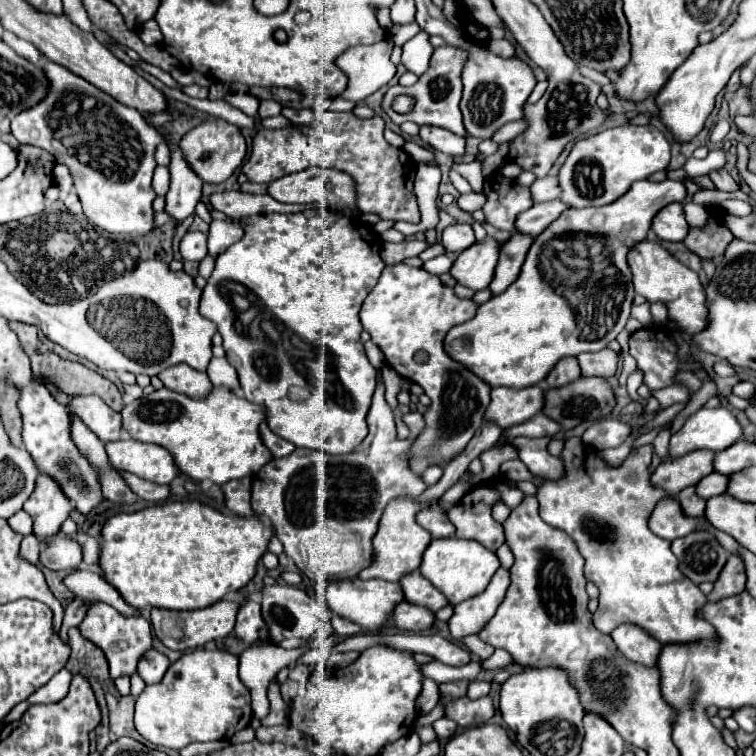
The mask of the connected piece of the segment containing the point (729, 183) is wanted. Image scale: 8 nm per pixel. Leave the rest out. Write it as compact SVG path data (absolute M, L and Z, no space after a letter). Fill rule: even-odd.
M725 169L709 171L709 179L713 181L715 189L719 189L719 191L737 191L739 189L739 185L735 183L735 179Z

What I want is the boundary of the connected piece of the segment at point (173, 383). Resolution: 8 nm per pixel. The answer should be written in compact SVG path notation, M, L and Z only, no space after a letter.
M175 365L169 367L165 371L161 371L159 379L163 381L163 385L167 389L179 391L179 393L187 393L191 397L205 397L207 391L211 391L211 381L207 379L207 373L195 371L187 365Z

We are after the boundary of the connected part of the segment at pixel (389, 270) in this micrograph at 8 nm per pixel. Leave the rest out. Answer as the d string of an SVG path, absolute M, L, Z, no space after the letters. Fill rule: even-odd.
M405 263L385 267L379 283L363 301L359 315L371 341L383 351L387 363L401 377L421 385L425 395L431 397L431 407L425 413L425 431L415 437L411 447L411 469L415 473L423 473L429 465L447 463L463 451L481 427L485 409L491 401L491 387L467 367L453 361L443 347L447 331L473 319L477 307L473 299L457 297L437 275Z

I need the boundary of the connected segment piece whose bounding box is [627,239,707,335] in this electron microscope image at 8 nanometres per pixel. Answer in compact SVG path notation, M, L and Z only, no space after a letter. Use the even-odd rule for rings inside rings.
M639 241L631 251L627 253L627 261L633 273L633 285L639 295L643 295L649 303L665 301L669 309L669 319L679 325L685 333L699 333L707 319L707 307L705 307L705 291L699 283L699 277L695 271L691 271L687 265L683 265L679 259L675 259L665 247L661 247L655 241Z

